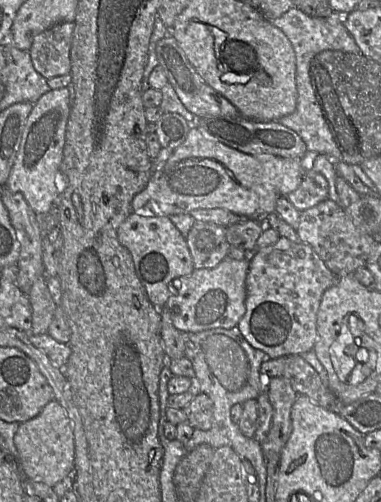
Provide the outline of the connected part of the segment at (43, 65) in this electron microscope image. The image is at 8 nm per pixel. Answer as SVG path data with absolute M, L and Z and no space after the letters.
M61 22L37 34L29 53L34 68L46 79L70 74L74 22Z

